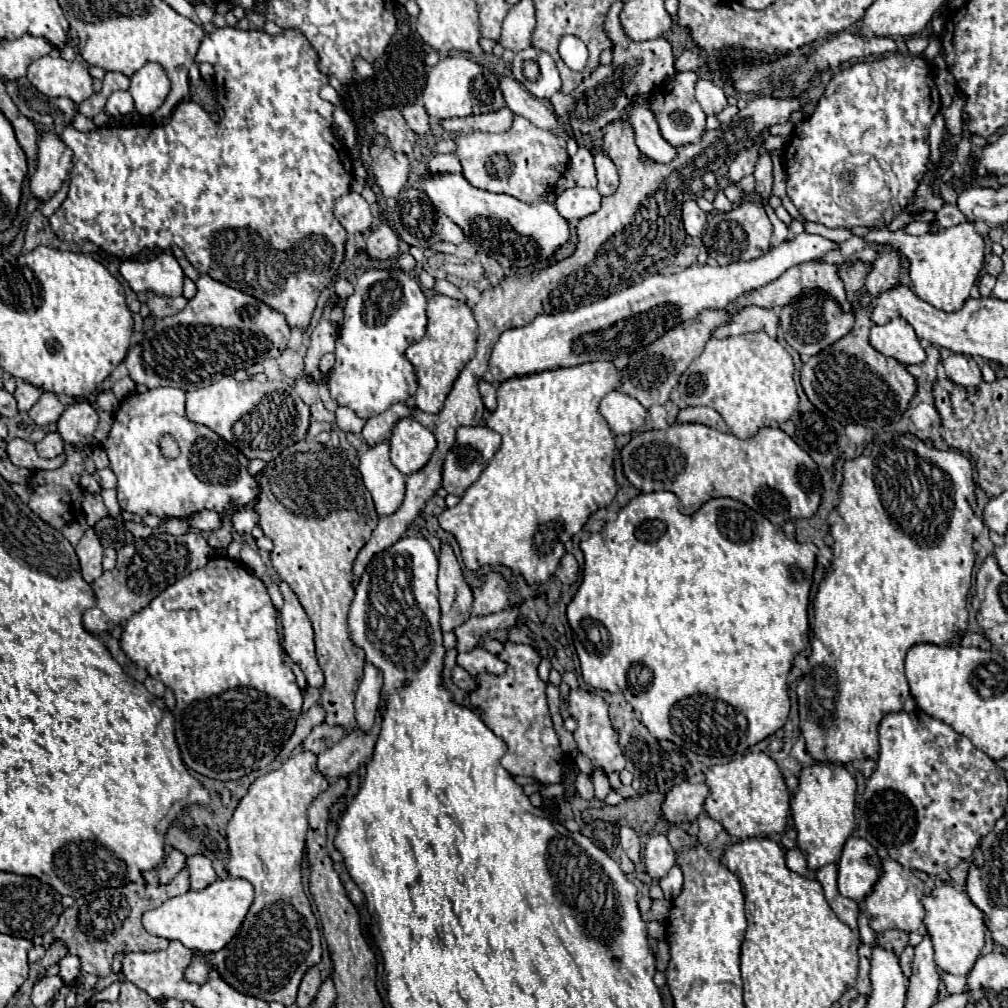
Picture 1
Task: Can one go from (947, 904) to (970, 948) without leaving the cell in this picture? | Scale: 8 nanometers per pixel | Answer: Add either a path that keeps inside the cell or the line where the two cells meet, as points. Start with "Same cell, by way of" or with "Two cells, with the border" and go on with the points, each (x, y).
Same cell, by way of (968, 939)

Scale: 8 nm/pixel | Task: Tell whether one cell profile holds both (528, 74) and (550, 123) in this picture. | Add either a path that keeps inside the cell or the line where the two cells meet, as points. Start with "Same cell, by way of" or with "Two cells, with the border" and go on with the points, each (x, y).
Two cells, with the border (513, 78), (516, 81), (518, 81), (518, 83), (524, 85), (524, 87), (530, 93), (532, 93), (532, 95), (536, 97), (536, 99), (548, 103)

